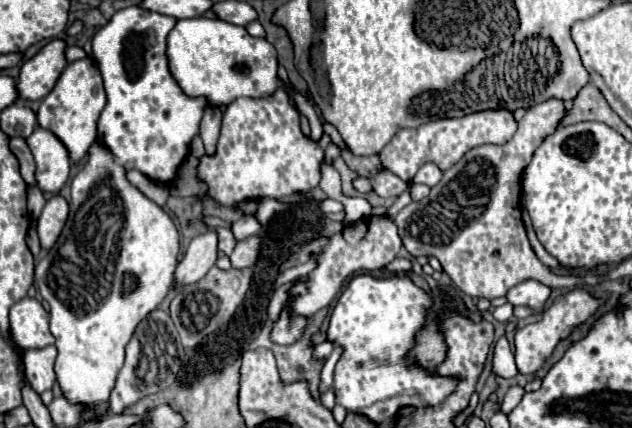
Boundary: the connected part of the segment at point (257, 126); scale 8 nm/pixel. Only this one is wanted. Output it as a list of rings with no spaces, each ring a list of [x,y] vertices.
[[[276,89],[264,99],[236,99],[222,117],[222,131],[216,153],[204,153],[196,167],[196,177],[208,187],[206,197],[222,207],[238,207],[242,201],[282,199],[318,187],[328,135],[320,141],[306,137],[300,129],[300,113],[290,103],[284,89]]]

